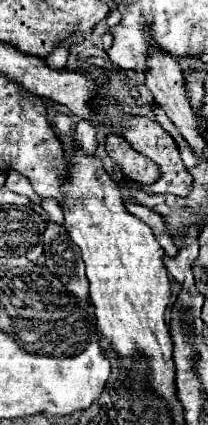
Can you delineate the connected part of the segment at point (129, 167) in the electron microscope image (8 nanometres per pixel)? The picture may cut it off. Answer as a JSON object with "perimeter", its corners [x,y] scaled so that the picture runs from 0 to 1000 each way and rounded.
{"perimeter":[[[538,313],[500,327],[500,341],[510,341],[510,360],[567,388],[567,398],[587,402],[587,412],[615,426],[644,426],[644,431],[673,431],[673,435],[721,435],[769,416],[760,393],[712,369],[644,355],[606,336],[596,322]]]}

